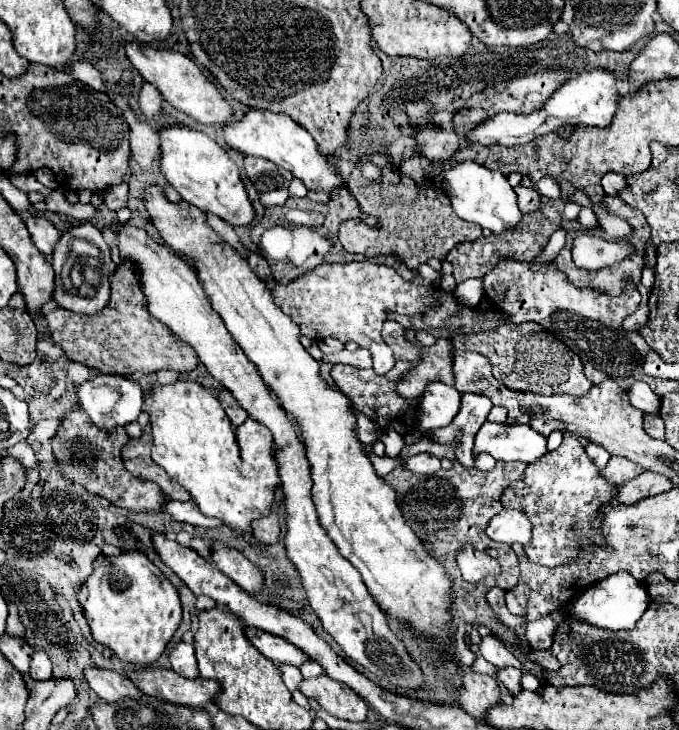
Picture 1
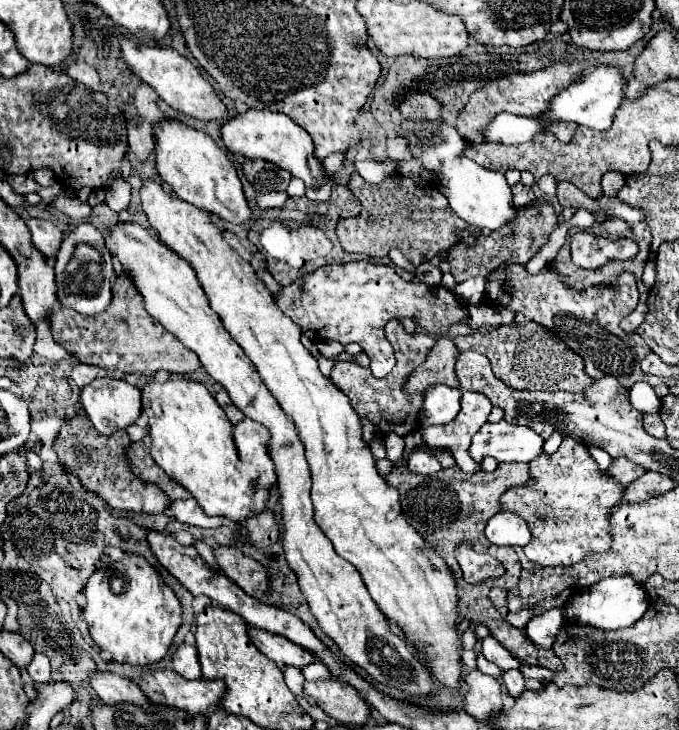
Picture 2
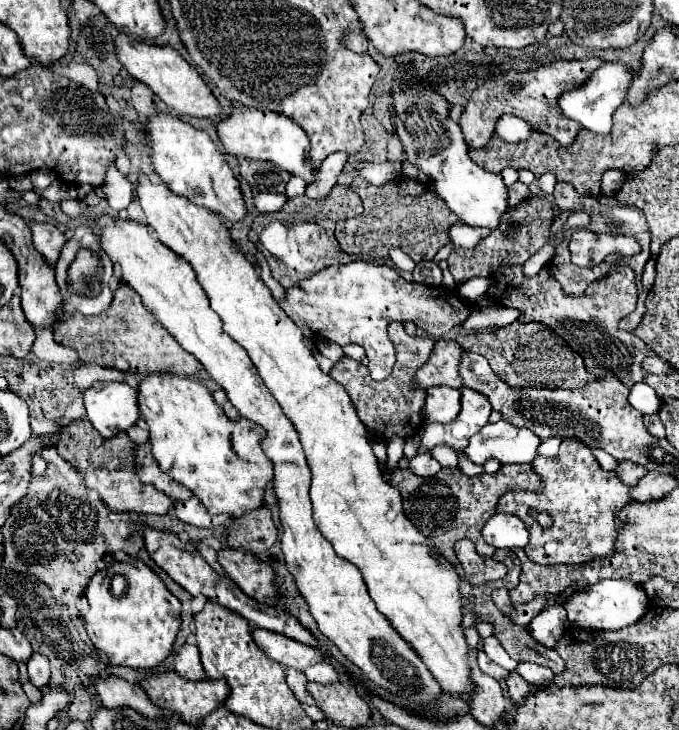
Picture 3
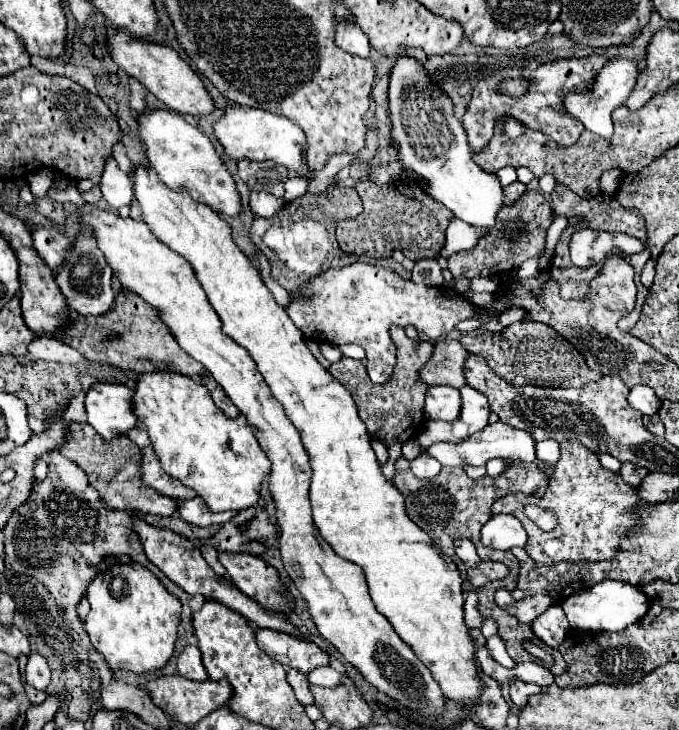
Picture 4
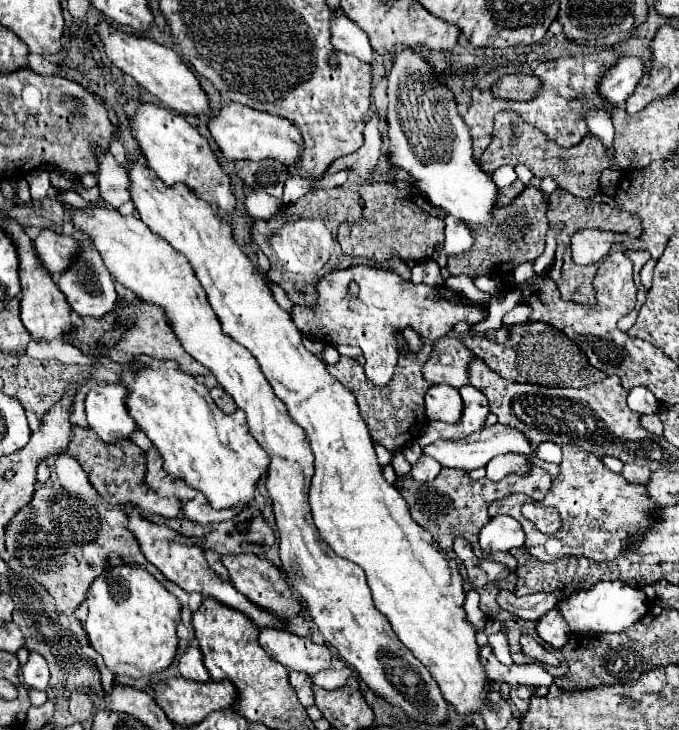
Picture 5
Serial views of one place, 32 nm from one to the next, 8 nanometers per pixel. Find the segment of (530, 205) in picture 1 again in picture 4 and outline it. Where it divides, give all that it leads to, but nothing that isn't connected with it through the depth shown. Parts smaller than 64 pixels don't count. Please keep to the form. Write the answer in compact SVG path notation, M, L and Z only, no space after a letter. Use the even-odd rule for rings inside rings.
M516 181L509 186L504 187L504 204L514 204L524 192L526 192L527 187L520 181Z

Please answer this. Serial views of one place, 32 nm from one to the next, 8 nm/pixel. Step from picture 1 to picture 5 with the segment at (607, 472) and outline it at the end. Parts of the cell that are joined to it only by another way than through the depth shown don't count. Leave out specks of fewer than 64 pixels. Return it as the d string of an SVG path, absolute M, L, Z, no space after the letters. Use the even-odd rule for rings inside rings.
M626 464L624 470L622 470L622 476L632 484L648 484L650 474L652 474L650 468L644 468L644 466L638 466L638 464Z

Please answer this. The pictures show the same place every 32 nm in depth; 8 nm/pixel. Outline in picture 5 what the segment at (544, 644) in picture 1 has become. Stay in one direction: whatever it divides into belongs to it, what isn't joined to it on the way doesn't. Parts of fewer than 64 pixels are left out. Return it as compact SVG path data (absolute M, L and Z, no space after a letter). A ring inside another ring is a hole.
M556 608L548 616L544 616L544 620L538 620L536 630L556 650L566 646L568 636L570 636L570 628L568 628L568 624L564 624L564 618L560 618L560 612Z

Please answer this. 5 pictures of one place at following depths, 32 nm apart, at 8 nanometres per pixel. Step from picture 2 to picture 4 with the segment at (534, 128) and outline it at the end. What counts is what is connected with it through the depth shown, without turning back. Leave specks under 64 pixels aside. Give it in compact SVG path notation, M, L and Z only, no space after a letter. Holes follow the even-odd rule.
M508 118L504 122L504 132L508 134L510 140L514 140L514 138L518 138L518 136L524 134L524 124L520 120L516 120L516 118Z

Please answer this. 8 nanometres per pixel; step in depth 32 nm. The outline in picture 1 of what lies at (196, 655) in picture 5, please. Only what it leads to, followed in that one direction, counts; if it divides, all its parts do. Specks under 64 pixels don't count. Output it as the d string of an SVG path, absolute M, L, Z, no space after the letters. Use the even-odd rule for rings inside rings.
M186 642L176 644L176 648L170 652L170 662L172 662L172 668L184 678L198 678L200 676L192 644L186 644Z

